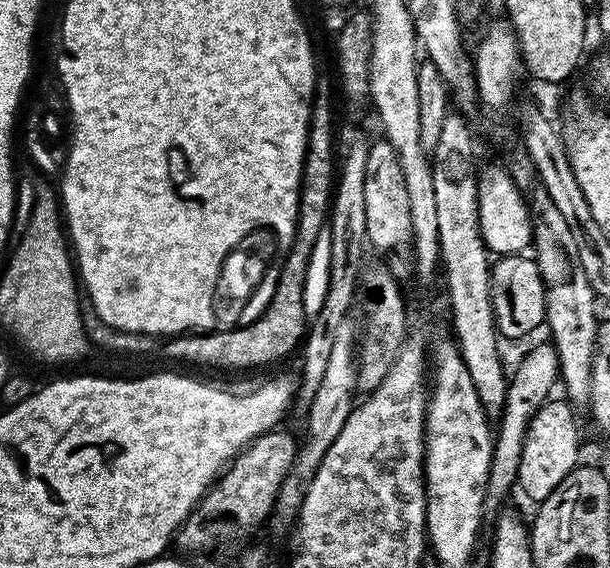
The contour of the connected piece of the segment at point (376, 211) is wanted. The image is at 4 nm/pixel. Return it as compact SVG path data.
M385 138L376 139L370 145L367 170L364 175L366 239L369 247L382 252L402 252L411 247L414 231L408 202L408 186L404 186L404 170L400 170L400 158Z

